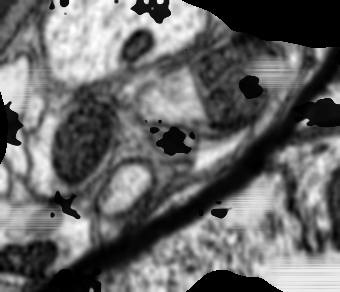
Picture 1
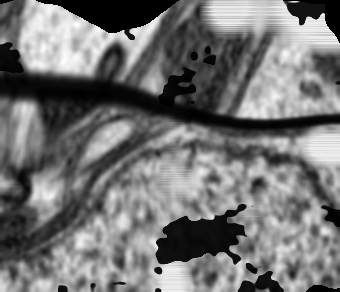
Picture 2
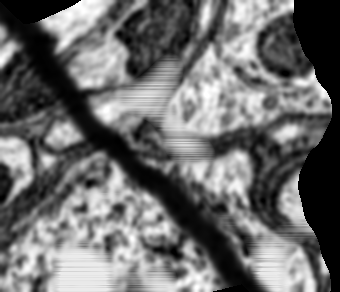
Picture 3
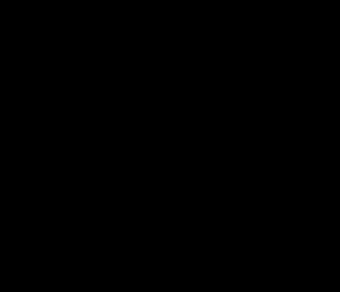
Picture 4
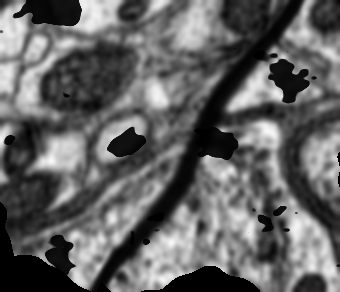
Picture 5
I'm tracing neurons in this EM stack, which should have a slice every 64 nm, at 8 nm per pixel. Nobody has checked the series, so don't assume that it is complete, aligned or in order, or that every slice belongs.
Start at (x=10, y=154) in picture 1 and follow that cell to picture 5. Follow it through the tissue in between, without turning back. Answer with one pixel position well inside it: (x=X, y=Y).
(x=4, y=72)

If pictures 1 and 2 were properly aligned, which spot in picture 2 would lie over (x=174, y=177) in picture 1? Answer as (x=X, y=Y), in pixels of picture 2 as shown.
(x=149, y=126)

